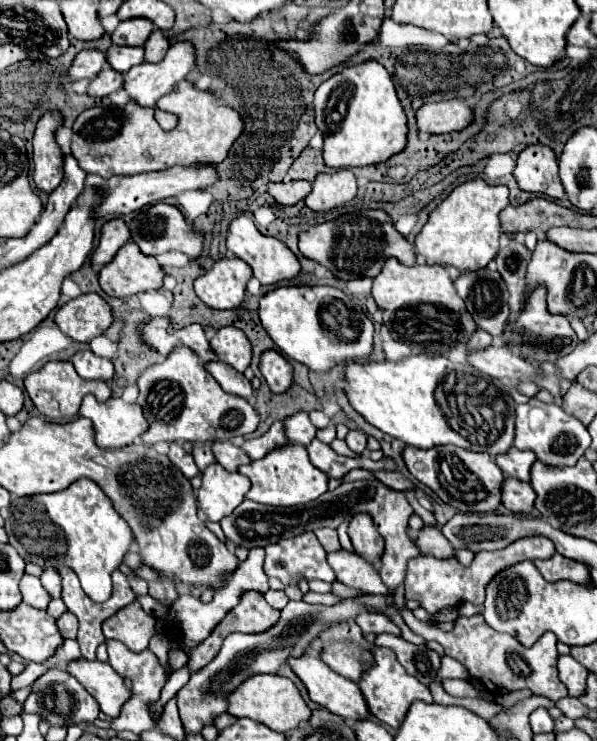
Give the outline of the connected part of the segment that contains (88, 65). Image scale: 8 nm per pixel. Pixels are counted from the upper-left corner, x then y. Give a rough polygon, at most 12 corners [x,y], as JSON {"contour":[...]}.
{"contour":[[81,50],[69,68],[71,80],[95,78],[107,64],[105,52]]}

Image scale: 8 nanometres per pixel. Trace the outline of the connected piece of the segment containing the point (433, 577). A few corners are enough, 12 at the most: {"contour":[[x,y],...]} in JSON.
{"contour":[[543,536],[477,552],[471,566],[455,558],[415,556],[405,598],[437,610],[481,606],[485,584],[521,560],[547,560],[555,544]]}

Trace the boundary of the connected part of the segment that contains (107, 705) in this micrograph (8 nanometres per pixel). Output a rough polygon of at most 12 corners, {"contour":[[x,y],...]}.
{"contour":[[77,658],[67,670],[109,718],[131,696],[107,662]]}

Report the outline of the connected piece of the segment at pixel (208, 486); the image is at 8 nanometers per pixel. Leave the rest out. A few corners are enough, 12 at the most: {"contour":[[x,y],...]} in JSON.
{"contour":[[207,466],[197,502],[221,522],[251,488],[247,476]]}

